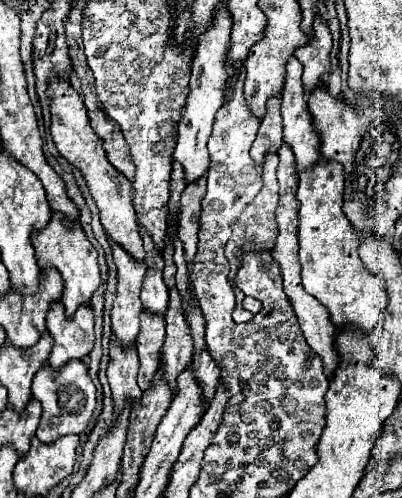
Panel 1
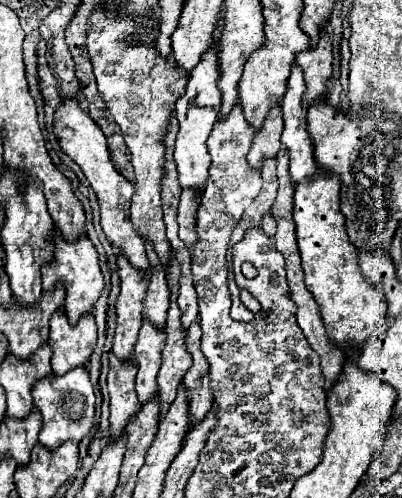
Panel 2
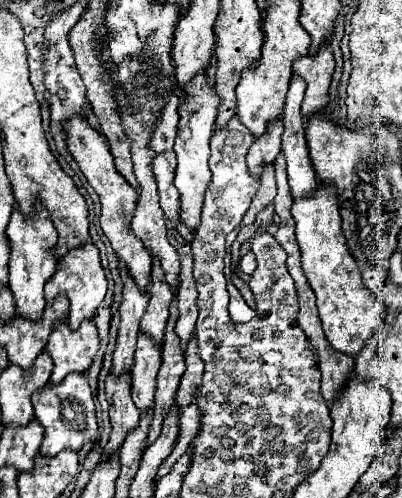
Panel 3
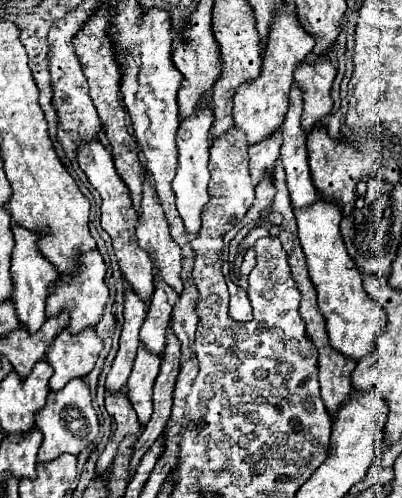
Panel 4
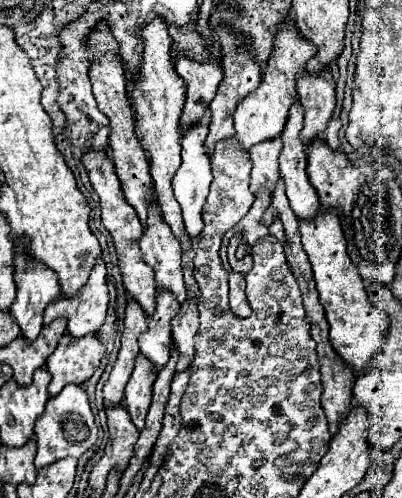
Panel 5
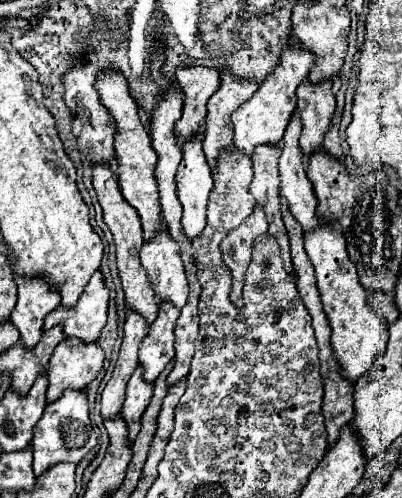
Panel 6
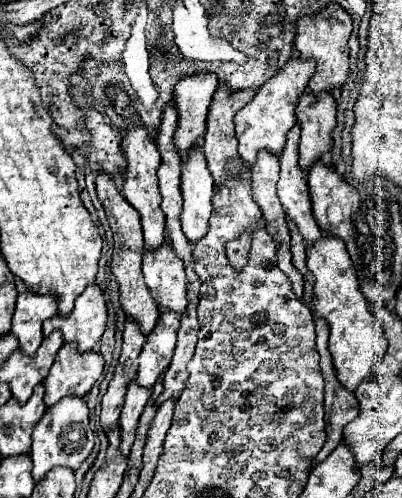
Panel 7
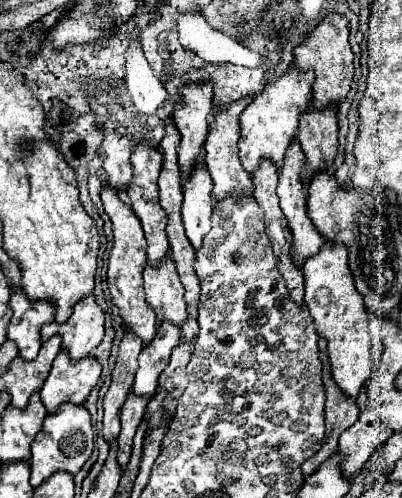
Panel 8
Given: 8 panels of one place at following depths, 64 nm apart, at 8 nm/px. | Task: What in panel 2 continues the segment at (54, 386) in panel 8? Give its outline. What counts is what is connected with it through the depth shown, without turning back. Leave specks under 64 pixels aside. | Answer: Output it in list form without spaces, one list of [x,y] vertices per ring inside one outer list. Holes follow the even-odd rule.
[[[56,312],[50,324],[48,346],[52,348],[52,370],[54,376],[64,376],[72,368],[86,366],[96,346],[98,330],[94,316],[82,316],[80,324],[70,326],[64,312]]]

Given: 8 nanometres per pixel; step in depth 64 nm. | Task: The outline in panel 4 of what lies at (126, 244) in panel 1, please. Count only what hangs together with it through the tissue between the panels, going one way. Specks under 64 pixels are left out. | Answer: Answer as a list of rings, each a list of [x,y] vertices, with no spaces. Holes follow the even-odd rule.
[[[88,142],[88,144],[80,144],[78,148],[78,164],[84,170],[84,174],[88,176],[90,184],[100,192],[102,198],[102,228],[110,234],[112,238],[112,246],[114,246],[114,254],[118,258],[120,270],[124,280],[128,282],[128,286],[134,290],[134,294],[140,296],[140,300],[144,304],[150,304],[152,292],[154,292],[154,270],[152,270],[152,262],[148,260],[148,254],[142,252],[142,248],[136,244],[136,226],[138,226],[138,214],[132,208],[132,200],[128,196],[128,188],[124,186],[124,180],[120,180],[120,176],[116,174],[110,150],[104,148],[100,142]]]

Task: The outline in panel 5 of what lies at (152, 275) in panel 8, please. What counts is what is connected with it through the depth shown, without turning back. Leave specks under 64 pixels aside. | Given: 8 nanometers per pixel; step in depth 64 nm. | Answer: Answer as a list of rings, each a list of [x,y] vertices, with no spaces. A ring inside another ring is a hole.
[[[158,204],[150,206],[148,226],[140,238],[144,262],[154,270],[156,286],[168,290],[182,304],[186,300],[186,284],[182,278],[180,242],[172,236],[168,224],[160,218]]]

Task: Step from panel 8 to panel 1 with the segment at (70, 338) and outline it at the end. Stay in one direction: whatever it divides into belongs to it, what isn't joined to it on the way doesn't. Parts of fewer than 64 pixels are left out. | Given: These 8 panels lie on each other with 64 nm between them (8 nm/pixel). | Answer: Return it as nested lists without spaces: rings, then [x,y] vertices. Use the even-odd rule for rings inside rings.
[[[52,214],[48,228],[44,228],[44,232],[40,232],[40,236],[36,236],[36,256],[38,256],[38,264],[40,264],[42,272],[46,272],[48,268],[56,268],[62,274],[62,278],[64,278],[62,304],[66,306],[66,318],[72,320],[74,312],[80,306],[90,304],[92,294],[98,290],[98,286],[102,282],[100,268],[98,268],[98,254],[94,250],[94,246],[88,242],[80,224],[68,228],[62,224],[62,216]]]

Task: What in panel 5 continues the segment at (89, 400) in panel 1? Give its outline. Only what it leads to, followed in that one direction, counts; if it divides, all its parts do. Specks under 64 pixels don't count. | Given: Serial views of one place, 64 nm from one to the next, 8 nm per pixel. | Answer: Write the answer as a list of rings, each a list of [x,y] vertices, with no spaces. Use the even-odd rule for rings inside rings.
[[[68,384],[68,388],[64,388],[64,392],[60,392],[60,396],[54,396],[46,402],[46,410],[40,416],[40,420],[36,420],[36,428],[34,428],[34,438],[36,438],[36,458],[34,458],[34,466],[36,470],[50,466],[62,458],[80,458],[86,450],[90,450],[98,438],[98,428],[94,424],[94,414],[90,410],[90,402],[88,402],[88,394],[84,392],[84,388],[76,388],[74,384]]]

